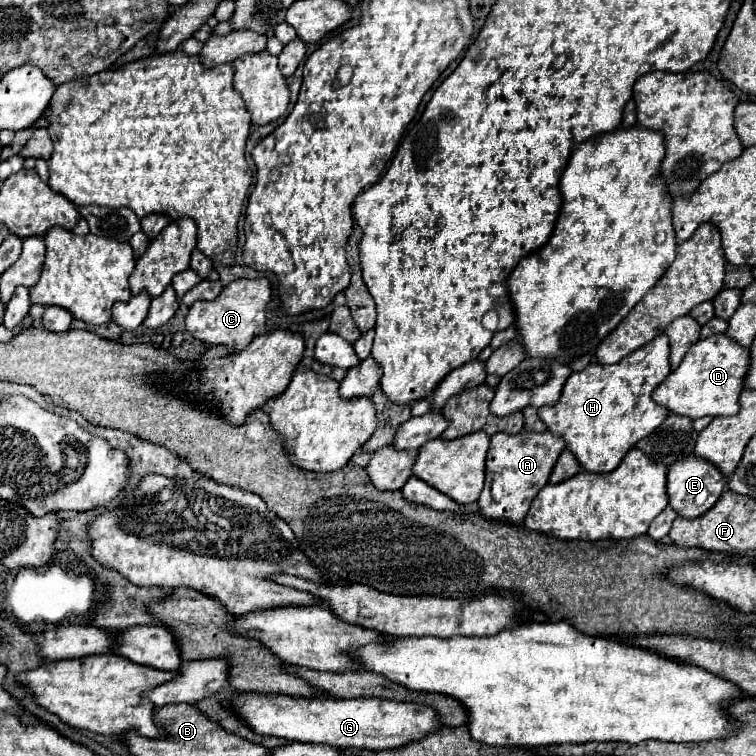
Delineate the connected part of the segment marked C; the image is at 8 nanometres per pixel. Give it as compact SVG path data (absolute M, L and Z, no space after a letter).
M255 278L255 280L235 280L229 286L221 290L221 294L211 302L193 302L189 308L189 314L185 316L187 332L201 340L207 346L225 346L227 352L241 352L257 334L259 328L265 328L265 308L271 302L271 284L267 278Z

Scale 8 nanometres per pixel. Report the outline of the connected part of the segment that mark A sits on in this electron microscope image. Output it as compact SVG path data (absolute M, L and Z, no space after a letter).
M527 432L519 434L495 434L491 436L491 446L487 452L487 474L491 478L491 498L493 502L481 512L493 520L521 522L531 506L537 492L549 482L549 474L565 450L565 440L553 432Z

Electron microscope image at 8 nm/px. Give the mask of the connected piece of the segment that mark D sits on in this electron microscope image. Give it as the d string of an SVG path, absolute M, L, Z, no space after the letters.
M727 334L703 338L689 348L681 366L673 370L661 386L655 388L653 400L665 406L669 412L687 416L691 420L703 416L733 416L739 412L739 394L745 388L749 362L749 348L737 344Z

